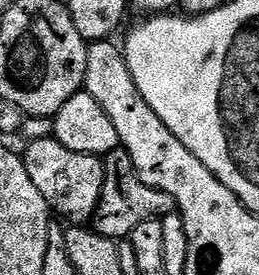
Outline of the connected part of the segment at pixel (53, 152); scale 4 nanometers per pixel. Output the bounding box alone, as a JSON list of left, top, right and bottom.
[21,138,105,226]

